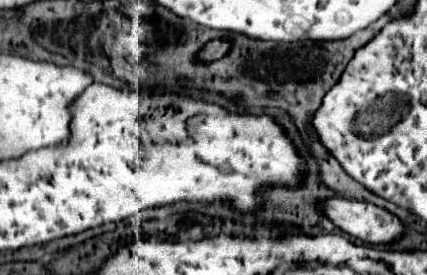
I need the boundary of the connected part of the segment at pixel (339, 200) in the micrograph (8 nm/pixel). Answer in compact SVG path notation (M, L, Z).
M328 197L320 201L324 217L328 217L344 233L364 243L390 243L404 231L398 217L386 209L346 197Z

